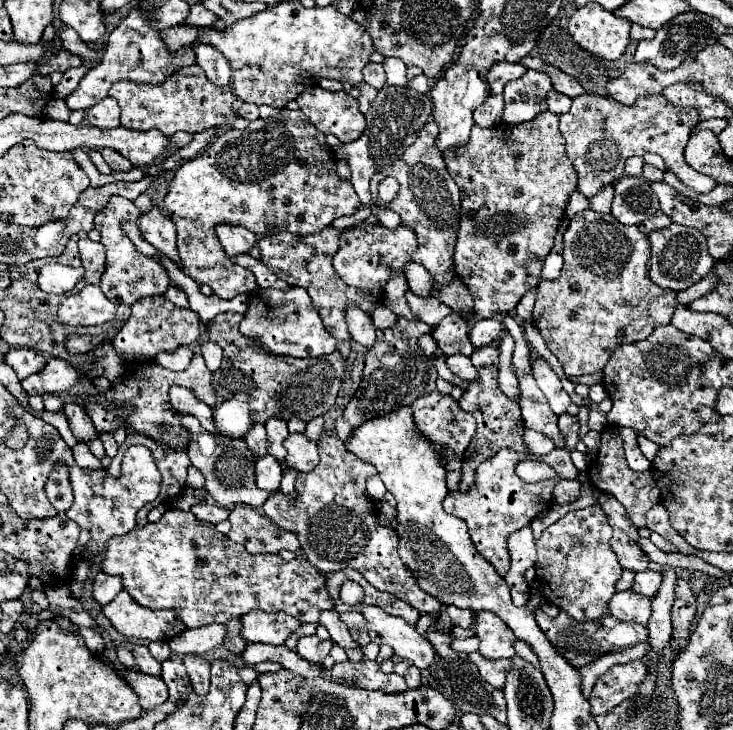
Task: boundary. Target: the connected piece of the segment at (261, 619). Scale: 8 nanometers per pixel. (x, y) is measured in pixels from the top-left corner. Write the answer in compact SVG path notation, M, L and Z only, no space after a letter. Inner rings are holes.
M256 610L242 616L242 636L248 642L284 644L284 640L300 626L302 622L298 618L292 618L292 614L284 612L266 614L264 610Z

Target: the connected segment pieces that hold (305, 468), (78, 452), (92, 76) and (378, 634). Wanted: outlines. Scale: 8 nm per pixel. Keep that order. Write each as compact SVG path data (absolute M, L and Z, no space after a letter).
M290 434L284 440L284 446L288 450L288 456L284 460L286 466L296 468L298 472L310 472L318 464L318 446L314 440L306 438L306 434Z
M76 444L74 448L72 448L72 452L74 452L74 458L76 458L76 464L80 466L80 468L90 468L90 470L98 470L98 468L102 468L102 464L100 464L100 460L88 450L88 446L86 444Z
M142 2L142 4L130 8L128 16L110 32L100 64L94 66L82 78L76 92L72 92L68 96L66 106L70 110L86 110L86 108L94 106L96 102L100 102L102 98L108 96L108 90L118 80L130 80L136 84L142 82L142 84L156 86L156 84L168 80L172 74L176 74L178 68L196 64L196 56L194 56L194 50L190 46L182 46L176 52L168 50L166 42L160 38L160 30L152 28L152 22L148 20L152 16L152 12L156 12L156 10L158 10L158 6L154 6L152 2Z
M364 606L362 614L370 628L374 628L374 644L388 644L394 654L398 654L402 660L416 664L416 668L420 670L426 670L436 664L434 646L400 616L390 616L376 606Z

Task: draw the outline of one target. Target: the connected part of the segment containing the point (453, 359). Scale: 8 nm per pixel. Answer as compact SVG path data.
M462 354L448 356L446 364L448 364L448 368L450 368L456 376L460 376L460 378L464 378L464 380L470 380L470 382L472 382L472 380L478 378L478 374L476 374L476 370L474 370L474 366L472 366L472 362L470 362L468 356L462 356Z

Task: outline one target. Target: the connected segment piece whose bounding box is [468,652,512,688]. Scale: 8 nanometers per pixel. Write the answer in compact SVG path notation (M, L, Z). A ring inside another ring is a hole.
M472 652L472 654L468 654L468 658L478 666L480 676L482 676L488 684L492 684L492 686L496 686L496 688L504 688L506 674L508 674L508 670L510 670L510 666L512 666L510 660L504 660L504 658L502 658L502 660L484 658L480 652Z

